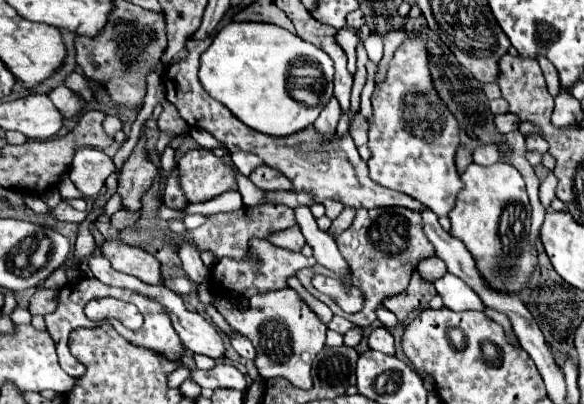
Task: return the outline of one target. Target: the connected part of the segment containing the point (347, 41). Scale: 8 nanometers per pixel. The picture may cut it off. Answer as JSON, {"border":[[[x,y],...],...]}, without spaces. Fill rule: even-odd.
{"border":[[[340,29],[336,35],[336,41],[348,55],[348,71],[354,73],[356,71],[356,47],[360,43],[360,37],[352,29]]]}

